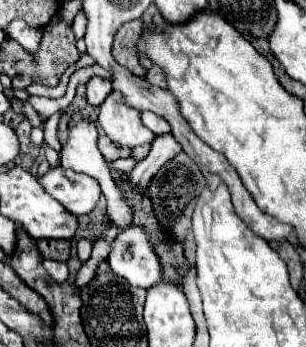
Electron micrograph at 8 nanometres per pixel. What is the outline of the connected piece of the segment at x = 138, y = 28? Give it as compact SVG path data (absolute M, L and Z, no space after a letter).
M137 18L137 20L131 20L131 22L123 24L117 30L117 36L115 36L115 42L113 42L115 60L121 66L129 68L137 76L147 74L147 70L139 64L139 52L137 52L137 42L139 42L141 34L143 34L143 20Z

